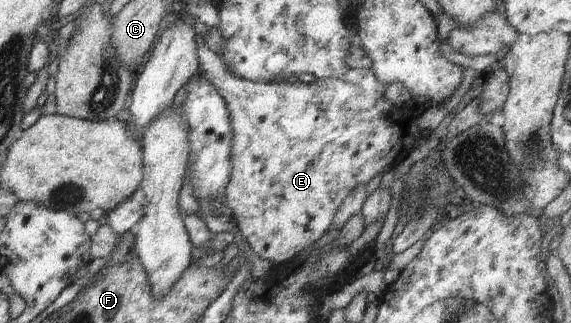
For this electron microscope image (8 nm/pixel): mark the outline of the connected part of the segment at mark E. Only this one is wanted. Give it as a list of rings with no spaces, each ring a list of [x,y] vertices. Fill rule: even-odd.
[[[207,46],[197,48],[196,55],[199,59],[199,73],[208,76],[208,81],[212,83],[219,91],[219,94],[225,99],[225,104],[230,114],[231,125],[231,152],[230,152],[230,179],[227,181],[225,189],[225,202],[230,209],[230,214],[235,218],[238,229],[243,236],[244,242],[248,243],[250,251],[256,253],[262,259],[268,259],[273,263],[284,263],[298,256],[303,249],[309,248],[315,241],[318,241],[324,233],[328,232],[328,227],[332,223],[332,217],[342,201],[348,197],[348,194],[358,185],[367,186],[376,175],[383,175],[396,168],[398,163],[396,157],[402,149],[408,149],[410,145],[410,131],[416,131],[415,142],[418,143],[422,137],[421,129],[418,129],[417,121],[419,119],[416,113],[418,103],[410,102],[403,106],[397,106],[389,101],[384,92],[386,87],[378,81],[372,68],[349,68],[340,77],[317,78],[313,83],[305,82],[286,82],[278,81],[259,81],[253,82],[239,78],[228,71],[220,55],[212,52]]]

